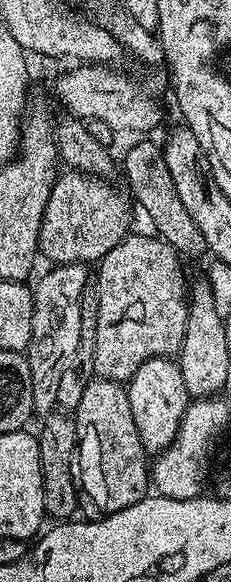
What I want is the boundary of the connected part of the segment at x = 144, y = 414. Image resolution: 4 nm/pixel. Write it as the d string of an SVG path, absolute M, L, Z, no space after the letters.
M154 357L141 363L131 380L126 382L125 388L129 407L133 411L133 423L137 423L137 435L141 435L144 449L151 455L162 453L169 443L173 443L189 404L189 394L185 379L181 379L178 360Z

